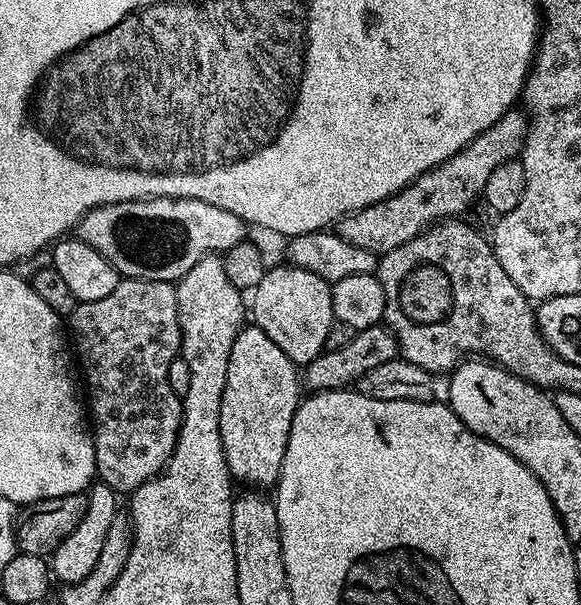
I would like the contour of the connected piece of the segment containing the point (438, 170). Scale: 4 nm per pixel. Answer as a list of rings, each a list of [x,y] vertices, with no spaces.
[[[509,111],[497,119],[484,133],[479,133],[453,156],[434,165],[429,171],[415,177],[403,189],[373,202],[339,218],[334,222],[334,232],[338,233],[345,243],[353,243],[353,247],[365,247],[365,251],[382,255],[409,243],[416,235],[438,219],[455,219],[482,194],[489,183],[489,175],[501,163],[518,156],[527,138],[528,118],[522,112]]]

